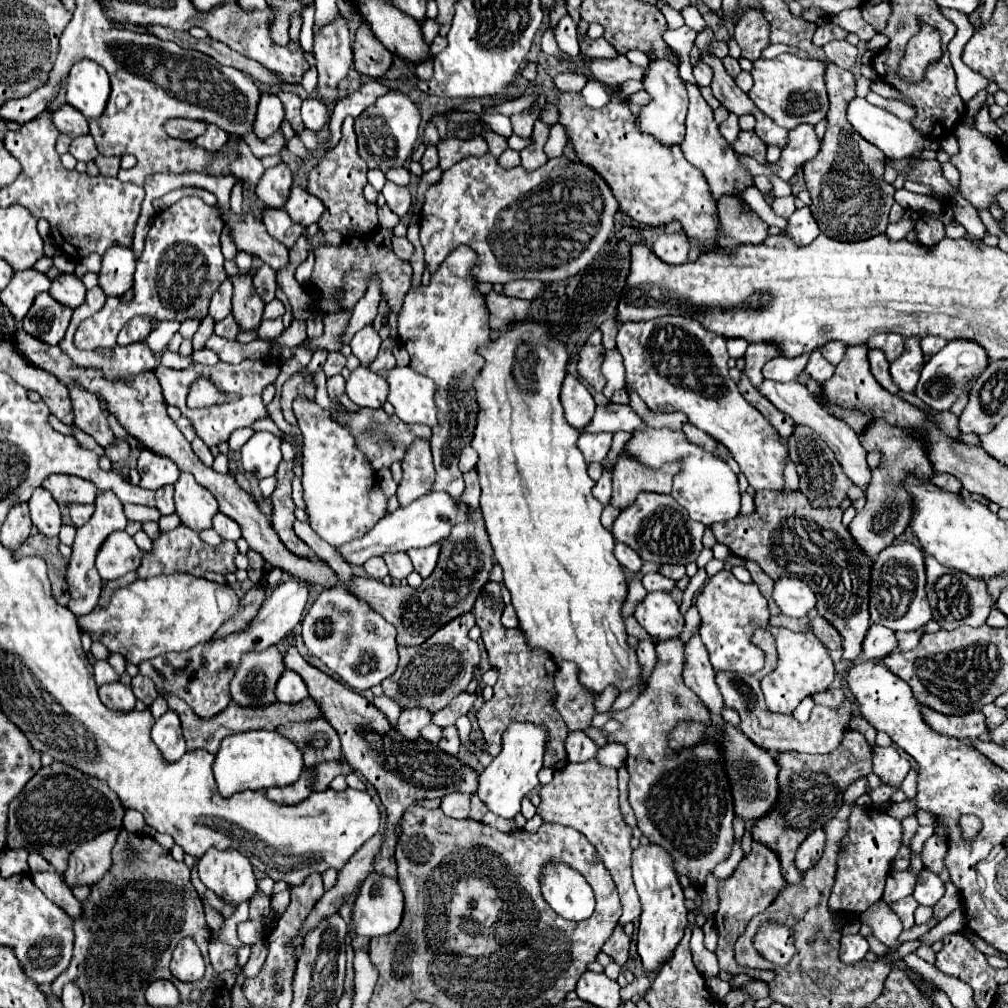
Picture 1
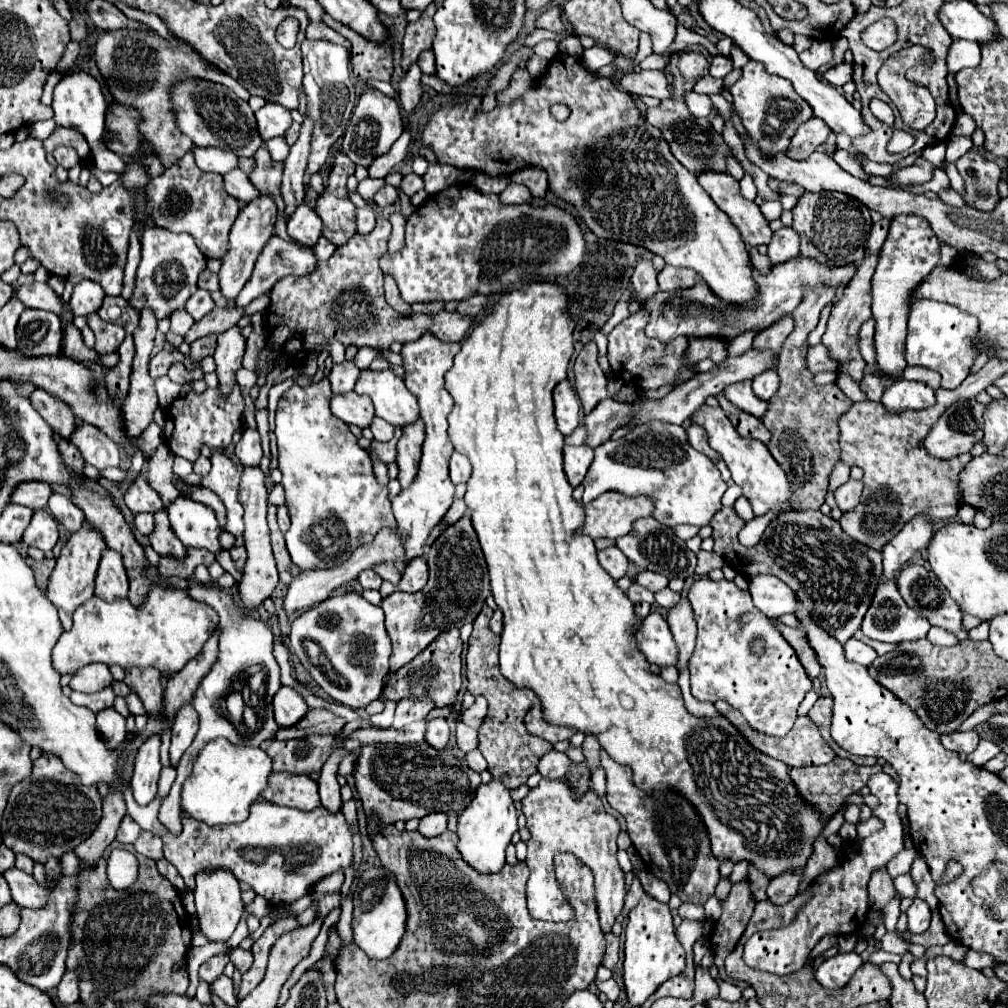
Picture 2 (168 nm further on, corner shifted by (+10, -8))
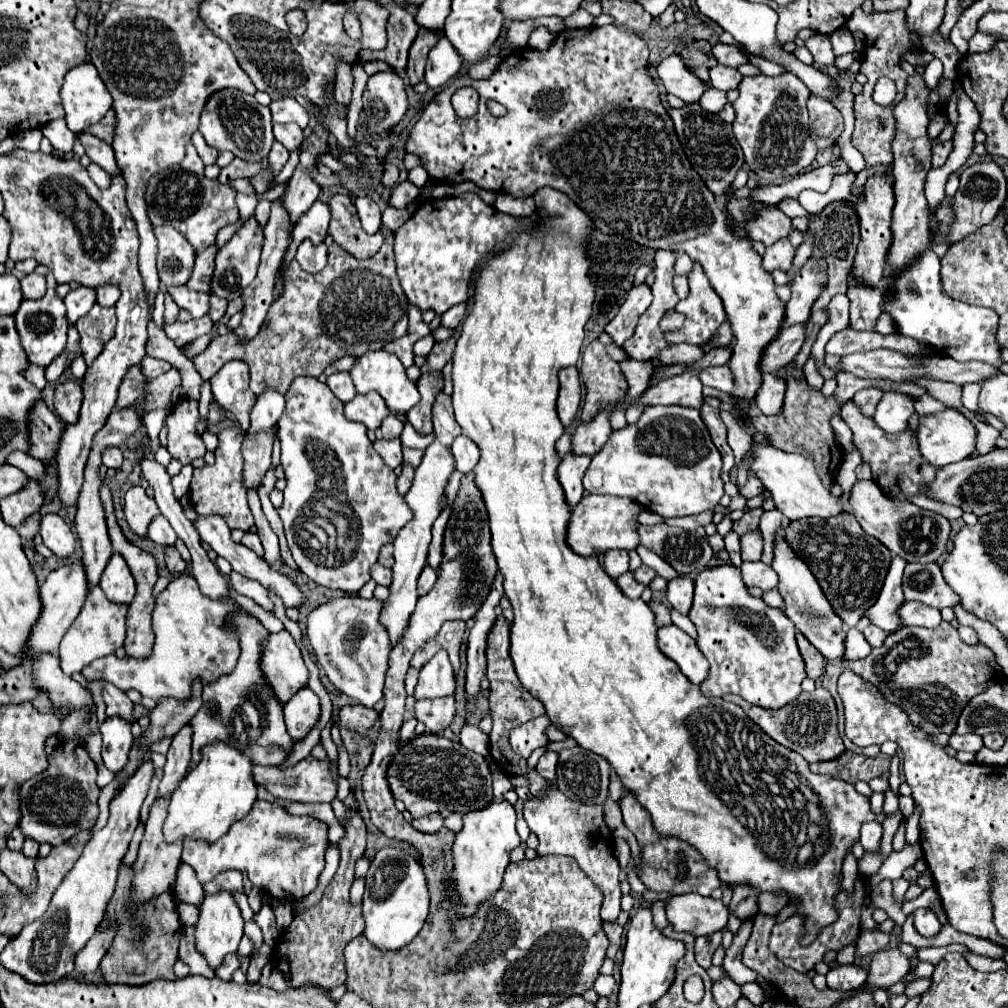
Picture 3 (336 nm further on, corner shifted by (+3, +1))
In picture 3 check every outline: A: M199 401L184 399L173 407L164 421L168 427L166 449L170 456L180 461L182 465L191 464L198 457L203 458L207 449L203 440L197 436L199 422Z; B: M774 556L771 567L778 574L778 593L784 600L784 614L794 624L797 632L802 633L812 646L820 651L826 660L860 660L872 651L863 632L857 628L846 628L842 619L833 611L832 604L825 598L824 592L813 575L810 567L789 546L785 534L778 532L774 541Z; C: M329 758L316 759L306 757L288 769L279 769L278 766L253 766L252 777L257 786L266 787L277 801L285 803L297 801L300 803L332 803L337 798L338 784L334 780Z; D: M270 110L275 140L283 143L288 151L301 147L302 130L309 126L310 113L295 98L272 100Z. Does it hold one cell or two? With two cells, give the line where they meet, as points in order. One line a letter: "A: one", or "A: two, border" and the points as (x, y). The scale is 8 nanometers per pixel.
A: one
B: two, border (846, 628), (843, 652), (841, 654), (843, 659)
C: one
D: two, border (273, 124), (294, 123), (302, 129)

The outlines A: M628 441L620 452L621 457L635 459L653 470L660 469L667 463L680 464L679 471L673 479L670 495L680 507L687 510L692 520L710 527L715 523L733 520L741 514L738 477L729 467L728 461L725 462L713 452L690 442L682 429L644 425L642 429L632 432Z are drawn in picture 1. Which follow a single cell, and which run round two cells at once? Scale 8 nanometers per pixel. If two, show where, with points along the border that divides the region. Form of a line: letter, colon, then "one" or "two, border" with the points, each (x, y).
A: one

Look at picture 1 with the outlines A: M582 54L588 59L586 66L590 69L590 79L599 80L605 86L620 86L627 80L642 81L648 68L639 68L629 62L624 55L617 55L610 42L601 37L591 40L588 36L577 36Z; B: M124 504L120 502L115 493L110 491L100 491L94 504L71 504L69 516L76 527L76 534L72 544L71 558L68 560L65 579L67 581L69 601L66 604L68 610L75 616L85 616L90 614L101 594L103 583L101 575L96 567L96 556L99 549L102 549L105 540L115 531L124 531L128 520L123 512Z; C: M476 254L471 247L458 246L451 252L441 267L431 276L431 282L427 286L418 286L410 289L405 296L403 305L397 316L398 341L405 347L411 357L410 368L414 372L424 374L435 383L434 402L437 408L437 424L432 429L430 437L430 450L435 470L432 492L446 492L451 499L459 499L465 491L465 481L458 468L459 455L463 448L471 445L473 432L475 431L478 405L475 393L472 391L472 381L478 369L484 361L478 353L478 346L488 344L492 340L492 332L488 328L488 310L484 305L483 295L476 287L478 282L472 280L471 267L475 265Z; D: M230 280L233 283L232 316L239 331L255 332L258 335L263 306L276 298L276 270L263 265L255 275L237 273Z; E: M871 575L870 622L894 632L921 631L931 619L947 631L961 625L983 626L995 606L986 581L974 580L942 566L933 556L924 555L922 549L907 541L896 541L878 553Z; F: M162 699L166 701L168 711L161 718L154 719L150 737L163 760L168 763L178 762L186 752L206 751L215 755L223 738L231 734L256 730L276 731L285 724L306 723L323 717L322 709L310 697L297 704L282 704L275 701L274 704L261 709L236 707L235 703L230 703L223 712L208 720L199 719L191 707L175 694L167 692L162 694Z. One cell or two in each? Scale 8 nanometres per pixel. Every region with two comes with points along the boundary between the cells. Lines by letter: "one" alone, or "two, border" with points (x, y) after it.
A: two, border (618, 55), (612, 58), (593, 56), (588, 58)
B: two, border (94, 504), (90, 518), (76, 528)
C: one
D: two, border (254, 275), (252, 289), (264, 303)
E: two, border (924, 555), (924, 590), (932, 618)
F: two, border (168, 711), (171, 710), (178, 717), (186, 751)

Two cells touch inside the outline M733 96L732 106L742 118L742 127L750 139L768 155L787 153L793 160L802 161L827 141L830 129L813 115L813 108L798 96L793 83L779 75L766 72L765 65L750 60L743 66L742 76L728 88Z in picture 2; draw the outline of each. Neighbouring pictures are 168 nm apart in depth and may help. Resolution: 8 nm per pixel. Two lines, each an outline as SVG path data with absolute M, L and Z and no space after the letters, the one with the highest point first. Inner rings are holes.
M750 60L743 66L742 76L728 88L733 96L732 106L742 118L742 127L750 139L768 155L786 153L790 140L799 126L813 118L813 108L798 96L793 83L779 75L766 72L765 65Z
M810 118L796 130L787 147L787 156L797 161L806 160L813 152L818 151L829 135L829 126L823 120Z

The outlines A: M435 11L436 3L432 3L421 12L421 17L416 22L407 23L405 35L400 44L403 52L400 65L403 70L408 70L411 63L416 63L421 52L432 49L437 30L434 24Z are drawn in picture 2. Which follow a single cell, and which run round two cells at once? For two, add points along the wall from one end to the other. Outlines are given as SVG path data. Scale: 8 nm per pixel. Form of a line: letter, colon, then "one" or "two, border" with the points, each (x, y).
A: one

